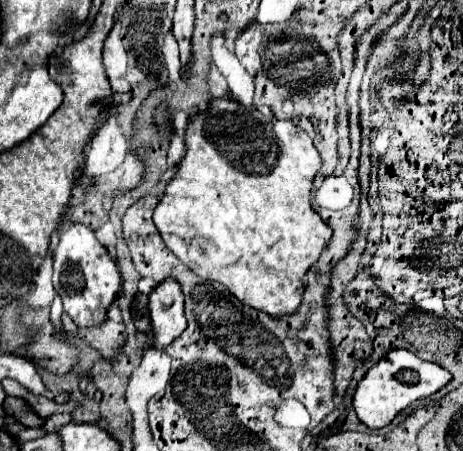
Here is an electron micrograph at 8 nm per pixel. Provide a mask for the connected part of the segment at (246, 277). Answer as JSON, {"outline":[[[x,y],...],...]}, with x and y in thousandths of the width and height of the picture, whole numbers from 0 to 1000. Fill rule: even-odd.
{"outline":[[[460,217],[447,244],[421,248],[395,302],[400,346],[330,470],[352,537],[434,621],[486,630],[525,674],[598,705],[637,692],[650,674],[654,612],[685,581],[715,523],[715,506],[667,448],[672,408],[693,368],[672,306],[637,271],[577,262],[499,217]]]}

